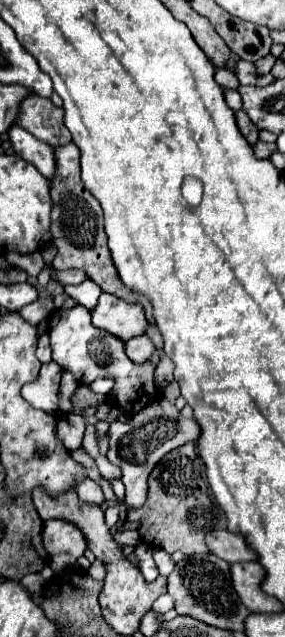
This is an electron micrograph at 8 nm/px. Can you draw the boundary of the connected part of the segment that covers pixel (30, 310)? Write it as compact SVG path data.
M39 297L35 303L21 307L21 309L19 309L19 315L21 315L27 323L31 323L31 325L39 325L45 317L51 315L51 311L55 311L53 299L49 299L49 297Z

